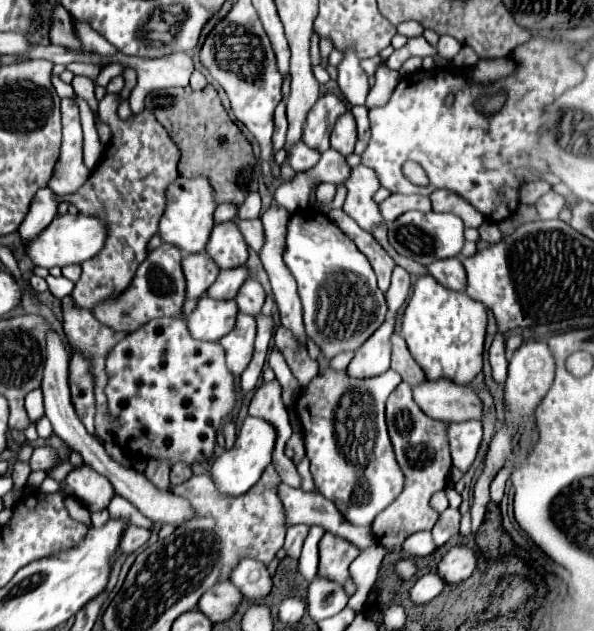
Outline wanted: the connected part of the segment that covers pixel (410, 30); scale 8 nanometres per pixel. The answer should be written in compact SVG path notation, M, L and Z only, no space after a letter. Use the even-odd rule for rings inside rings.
M409 21L409 23L399 25L397 31L399 31L401 35L405 35L405 37L417 37L417 35L423 33L423 27L421 27L416 21Z

